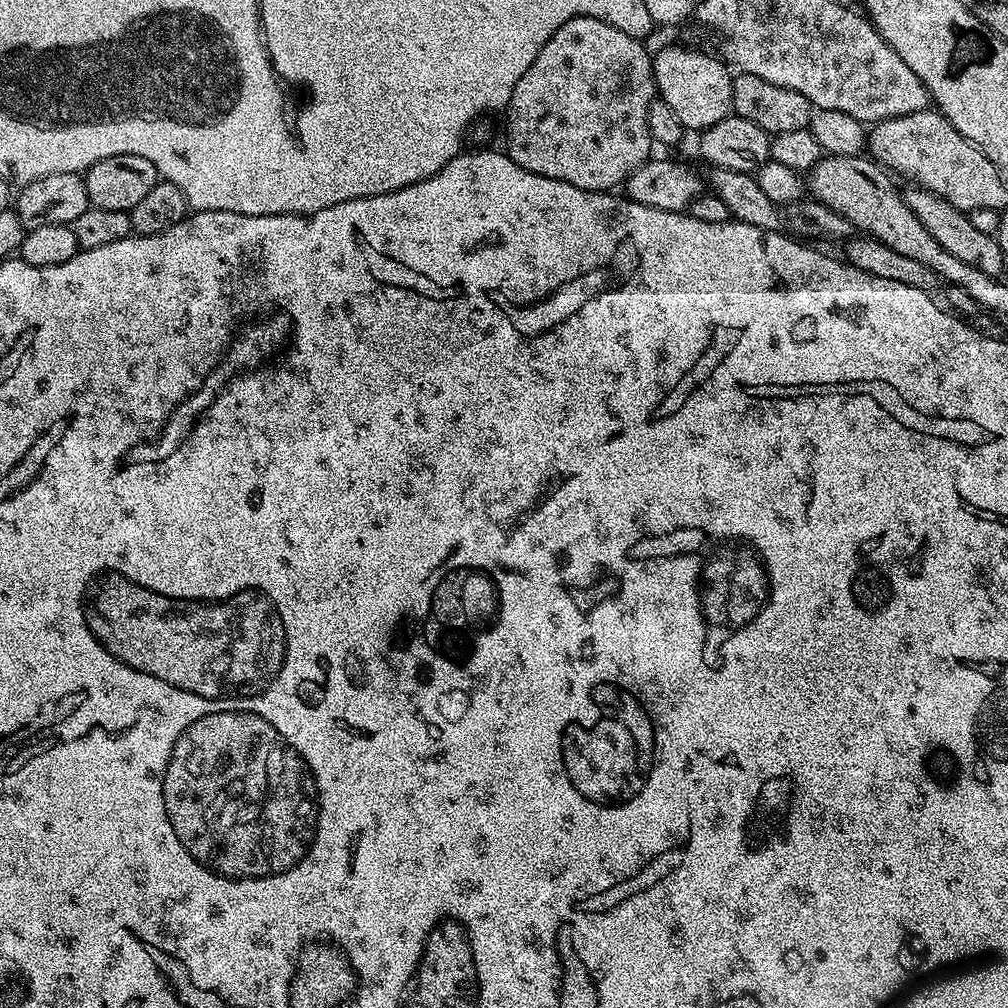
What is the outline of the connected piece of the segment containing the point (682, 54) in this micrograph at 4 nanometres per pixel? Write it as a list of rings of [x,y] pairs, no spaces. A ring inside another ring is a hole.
[[[672,44],[669,48],[660,48],[652,56],[652,70],[659,99],[674,110],[678,122],[685,130],[703,130],[722,122],[732,112],[732,77],[729,65],[715,55],[695,52],[692,48],[683,48]]]

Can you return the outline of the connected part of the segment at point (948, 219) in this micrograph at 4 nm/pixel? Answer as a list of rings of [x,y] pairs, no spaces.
[[[919,186],[907,189],[904,192],[904,201],[910,206],[910,210],[914,210],[914,214],[918,214],[918,220],[922,222],[922,226],[926,226],[926,230],[930,230],[930,234],[934,234],[934,242],[938,242],[938,246],[950,250],[950,254],[954,254],[954,258],[962,258],[962,262],[982,270],[982,274],[990,274],[997,278],[1005,275],[1003,272],[1006,254],[998,246],[995,235],[988,233],[987,236],[972,221],[973,217],[969,213],[961,212],[953,204],[946,202],[946,198]]]

